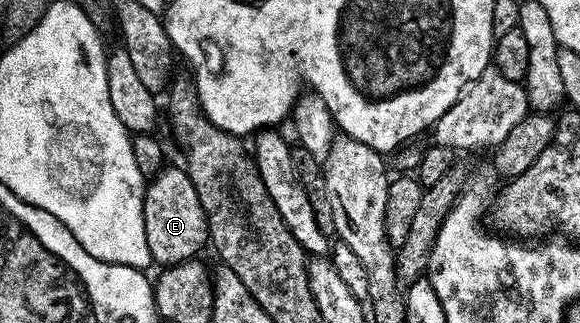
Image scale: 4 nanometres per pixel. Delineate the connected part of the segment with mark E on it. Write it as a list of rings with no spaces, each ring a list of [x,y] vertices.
[[[167,164],[158,174],[145,182],[142,190],[142,210],[144,211],[144,235],[148,235],[148,251],[155,266],[178,265],[199,256],[202,248],[207,248],[210,232],[200,207],[200,195],[186,174],[185,168]]]

